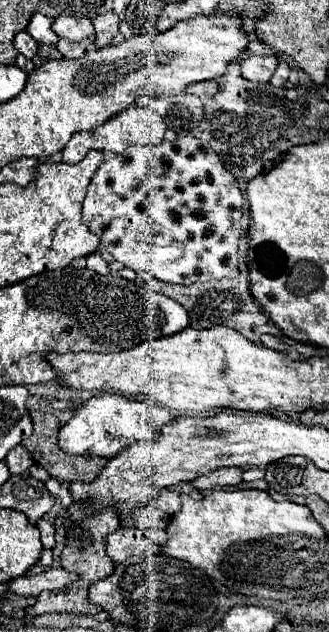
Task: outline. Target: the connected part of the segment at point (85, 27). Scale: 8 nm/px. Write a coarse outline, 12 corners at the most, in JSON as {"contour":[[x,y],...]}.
{"contour":[[58,16],[54,32],[70,42],[94,38],[88,18]]}

